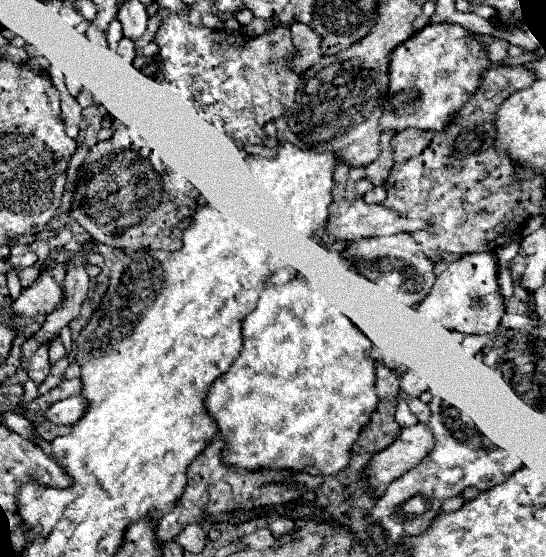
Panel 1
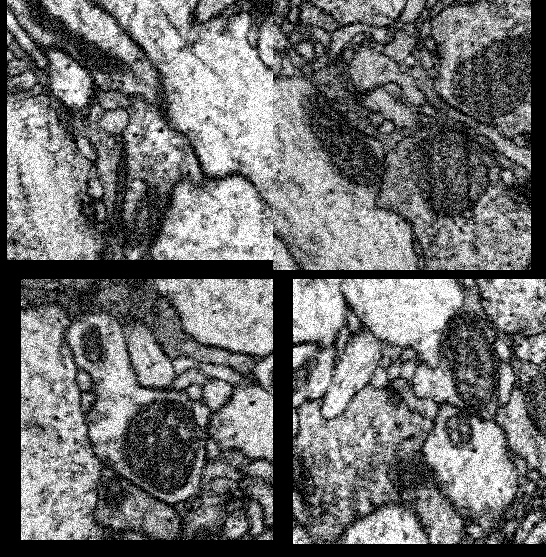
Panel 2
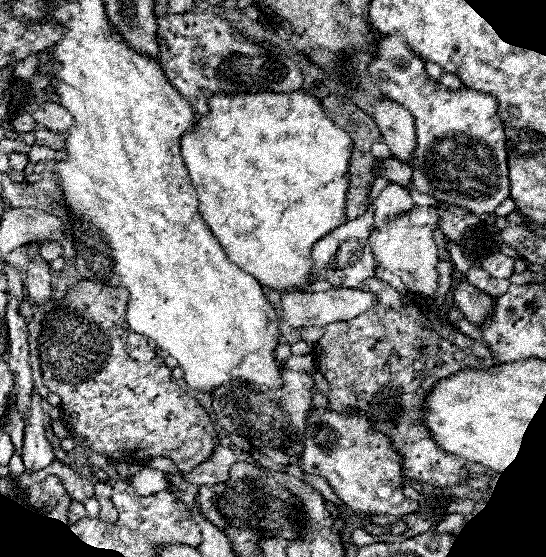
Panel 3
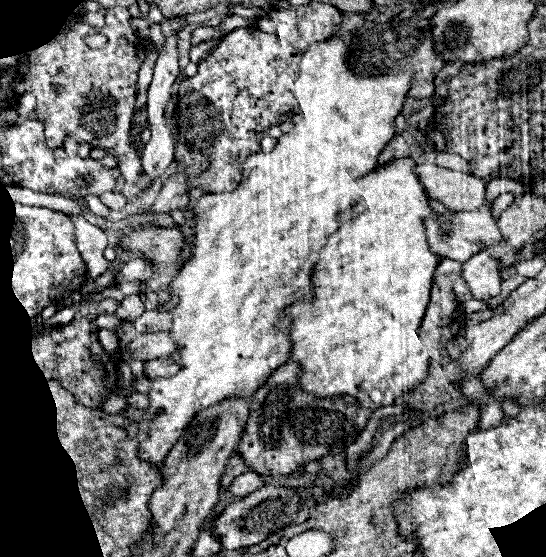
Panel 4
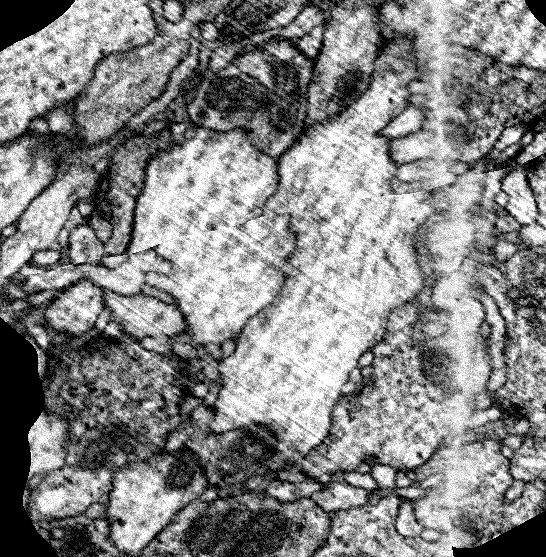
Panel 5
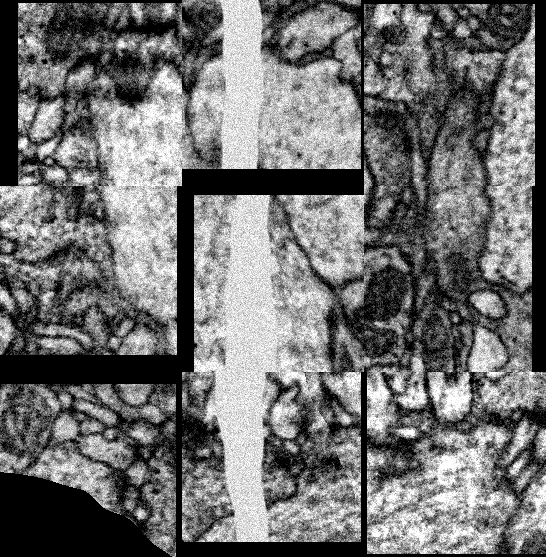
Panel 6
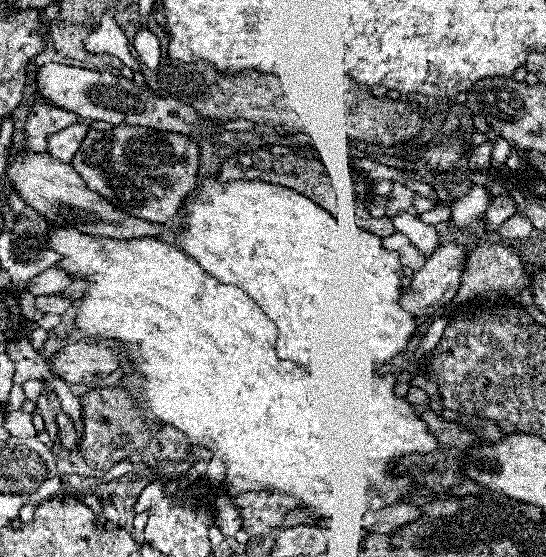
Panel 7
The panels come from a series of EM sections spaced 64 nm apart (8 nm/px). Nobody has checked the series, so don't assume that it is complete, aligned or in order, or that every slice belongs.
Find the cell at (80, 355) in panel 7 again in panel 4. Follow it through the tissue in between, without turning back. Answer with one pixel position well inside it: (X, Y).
(158, 244)

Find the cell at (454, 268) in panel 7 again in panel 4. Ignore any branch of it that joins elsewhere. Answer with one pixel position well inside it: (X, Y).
(455, 190)

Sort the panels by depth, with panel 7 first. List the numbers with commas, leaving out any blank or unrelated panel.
7, 6, 5, 4, 3, 2, 1

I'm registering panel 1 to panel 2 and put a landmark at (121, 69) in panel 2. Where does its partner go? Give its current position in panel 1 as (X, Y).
(145, 547)

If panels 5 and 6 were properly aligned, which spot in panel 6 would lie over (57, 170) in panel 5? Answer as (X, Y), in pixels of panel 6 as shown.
(444, 112)

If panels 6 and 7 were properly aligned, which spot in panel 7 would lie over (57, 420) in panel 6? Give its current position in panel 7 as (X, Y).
(16, 435)

